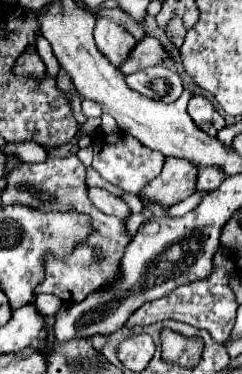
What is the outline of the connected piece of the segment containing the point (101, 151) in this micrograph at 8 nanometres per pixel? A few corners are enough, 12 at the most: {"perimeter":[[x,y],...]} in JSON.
{"perimeter":[[100,133],[92,167],[138,195],[164,155],[130,135]]}

